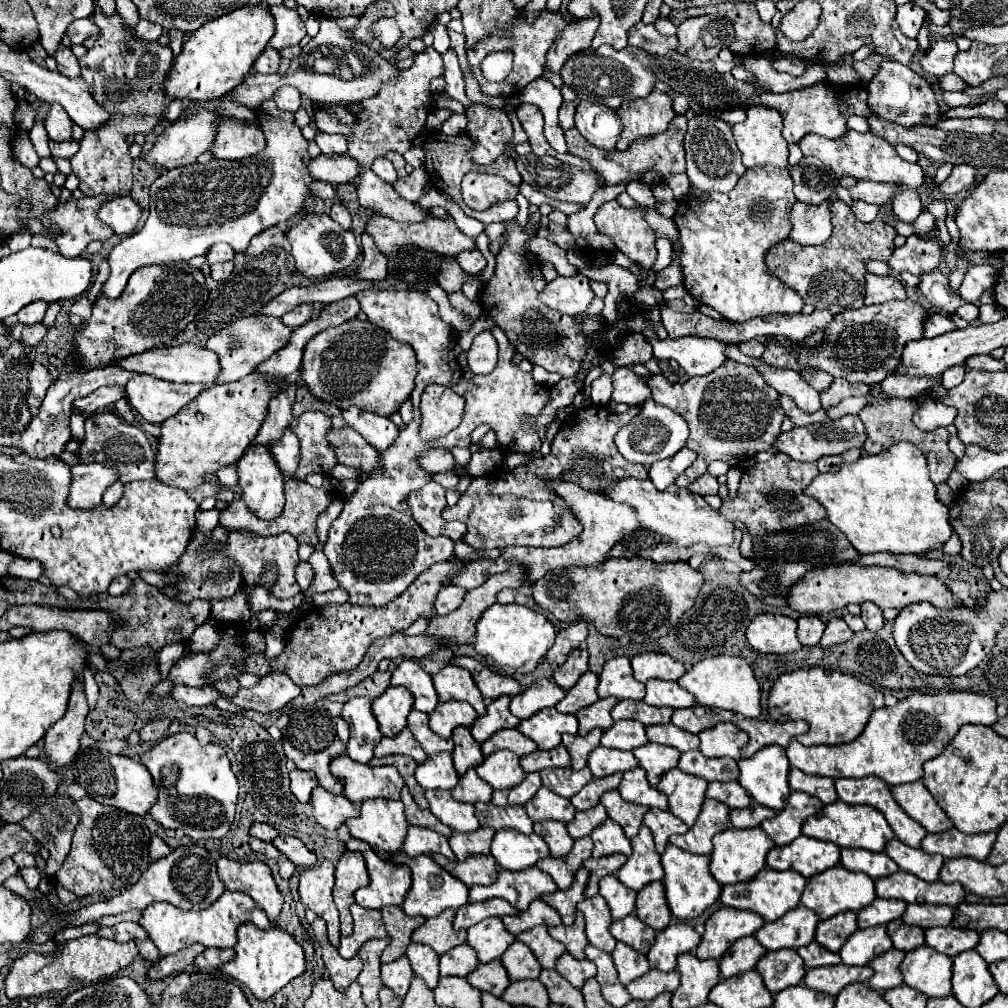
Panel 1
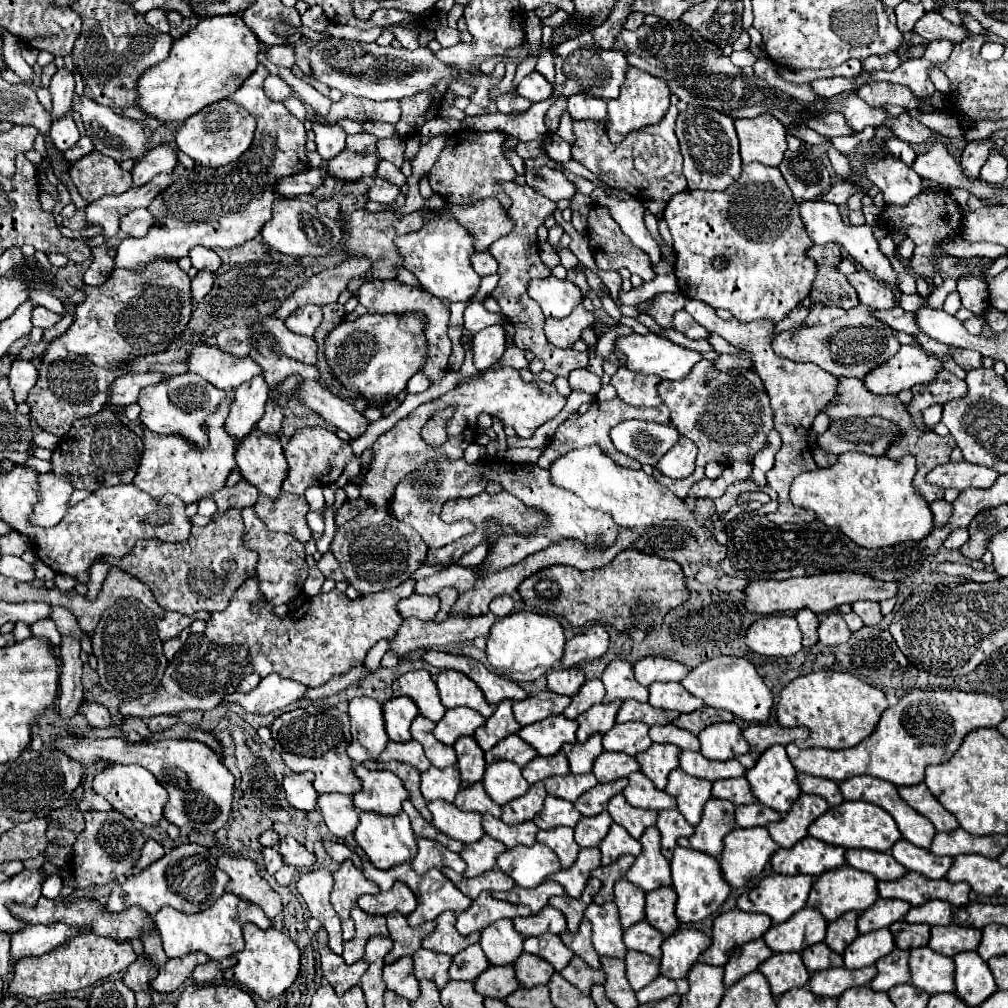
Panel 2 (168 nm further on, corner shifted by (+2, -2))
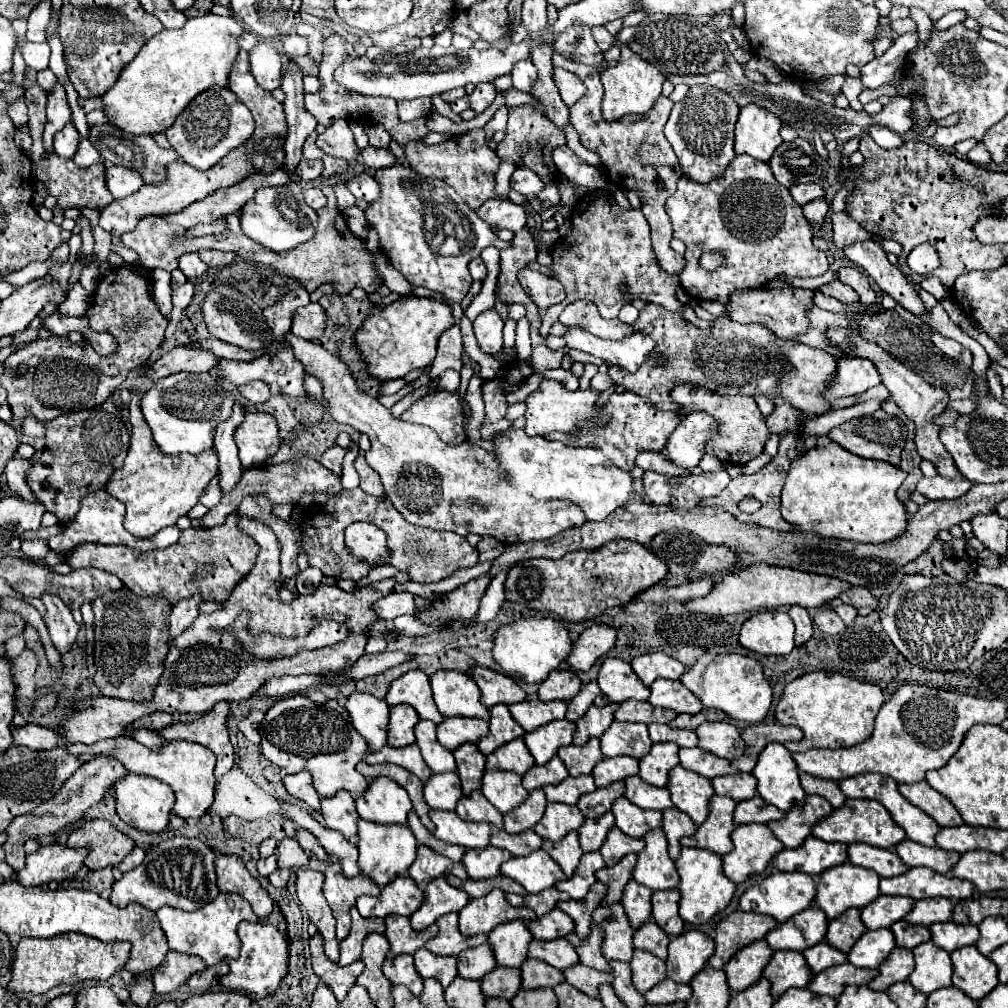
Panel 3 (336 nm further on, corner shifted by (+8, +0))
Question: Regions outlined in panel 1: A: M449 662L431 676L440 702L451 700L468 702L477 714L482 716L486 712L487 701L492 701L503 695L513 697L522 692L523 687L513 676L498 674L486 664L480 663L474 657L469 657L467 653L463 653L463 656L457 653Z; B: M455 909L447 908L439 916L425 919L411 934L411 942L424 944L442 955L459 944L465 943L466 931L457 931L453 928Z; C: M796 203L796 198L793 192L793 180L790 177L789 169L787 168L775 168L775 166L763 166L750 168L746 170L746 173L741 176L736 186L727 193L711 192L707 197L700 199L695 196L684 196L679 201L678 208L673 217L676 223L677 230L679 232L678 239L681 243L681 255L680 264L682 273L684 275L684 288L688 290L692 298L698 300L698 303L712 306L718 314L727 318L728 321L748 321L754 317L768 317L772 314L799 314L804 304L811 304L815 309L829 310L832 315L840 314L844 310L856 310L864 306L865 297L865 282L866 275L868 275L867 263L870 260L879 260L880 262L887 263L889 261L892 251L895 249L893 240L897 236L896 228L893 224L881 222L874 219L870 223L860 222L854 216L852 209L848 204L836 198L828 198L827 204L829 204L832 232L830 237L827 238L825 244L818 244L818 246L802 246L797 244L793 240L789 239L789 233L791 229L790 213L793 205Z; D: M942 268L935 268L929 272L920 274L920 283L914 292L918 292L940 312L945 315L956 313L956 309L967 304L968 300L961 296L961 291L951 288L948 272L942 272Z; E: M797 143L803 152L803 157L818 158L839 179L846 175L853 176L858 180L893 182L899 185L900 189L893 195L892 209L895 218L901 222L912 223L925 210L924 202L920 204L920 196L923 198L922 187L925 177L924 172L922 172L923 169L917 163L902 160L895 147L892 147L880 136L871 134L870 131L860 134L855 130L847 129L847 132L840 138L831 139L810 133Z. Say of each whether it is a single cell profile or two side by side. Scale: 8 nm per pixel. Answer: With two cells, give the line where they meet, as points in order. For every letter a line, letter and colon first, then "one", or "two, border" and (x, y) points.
A: two, border (450, 663), (463, 667), (471, 675), (480, 693), (487, 700)
B: one
C: two, border (788, 239), (778, 241), (764, 255), (764, 264), (770, 272), (791, 287), (805, 303)
D: one
E: one

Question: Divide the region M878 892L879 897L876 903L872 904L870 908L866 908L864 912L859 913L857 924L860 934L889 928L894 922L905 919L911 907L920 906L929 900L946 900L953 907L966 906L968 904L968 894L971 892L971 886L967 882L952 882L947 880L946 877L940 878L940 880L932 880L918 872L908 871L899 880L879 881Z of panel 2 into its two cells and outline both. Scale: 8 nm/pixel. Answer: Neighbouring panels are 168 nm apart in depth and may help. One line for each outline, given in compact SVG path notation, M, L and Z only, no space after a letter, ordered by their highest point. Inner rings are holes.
M908 871L896 881L879 881L879 897L909 902L911 907L929 900L946 900L953 907L966 906L971 886L967 882L952 882L947 878L932 880L918 872Z
M878 897L876 903L859 913L858 931L860 934L866 934L873 930L889 928L894 922L905 919L910 908L909 902Z

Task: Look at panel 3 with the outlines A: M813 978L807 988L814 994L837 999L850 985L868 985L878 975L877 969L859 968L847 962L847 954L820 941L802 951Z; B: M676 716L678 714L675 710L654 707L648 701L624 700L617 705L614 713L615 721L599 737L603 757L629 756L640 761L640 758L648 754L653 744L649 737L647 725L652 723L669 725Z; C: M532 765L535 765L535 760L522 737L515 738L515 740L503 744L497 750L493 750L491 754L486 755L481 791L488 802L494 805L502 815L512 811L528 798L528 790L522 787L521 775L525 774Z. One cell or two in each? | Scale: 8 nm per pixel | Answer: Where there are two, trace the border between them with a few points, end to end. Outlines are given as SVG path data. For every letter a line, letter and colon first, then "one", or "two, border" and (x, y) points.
A: two, border (846, 961), (827, 967), (813, 975)
B: two, border (615, 721), (640, 722), (646, 725)
C: two, border (485, 769), (508, 770), (520, 775)

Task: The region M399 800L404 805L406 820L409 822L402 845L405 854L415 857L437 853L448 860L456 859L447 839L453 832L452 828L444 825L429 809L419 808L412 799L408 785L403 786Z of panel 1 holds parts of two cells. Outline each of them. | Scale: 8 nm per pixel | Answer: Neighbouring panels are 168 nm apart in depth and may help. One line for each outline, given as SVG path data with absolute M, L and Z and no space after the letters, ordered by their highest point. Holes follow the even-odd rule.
M408 785L403 786L399 800L404 805L404 812L409 825L425 827L425 829L434 830L445 837L450 836L453 832L450 826L444 825L429 809L419 808L416 805L416 801L412 799Z
M409 825L402 849L408 857L437 853L448 860L456 859L447 837L425 827Z

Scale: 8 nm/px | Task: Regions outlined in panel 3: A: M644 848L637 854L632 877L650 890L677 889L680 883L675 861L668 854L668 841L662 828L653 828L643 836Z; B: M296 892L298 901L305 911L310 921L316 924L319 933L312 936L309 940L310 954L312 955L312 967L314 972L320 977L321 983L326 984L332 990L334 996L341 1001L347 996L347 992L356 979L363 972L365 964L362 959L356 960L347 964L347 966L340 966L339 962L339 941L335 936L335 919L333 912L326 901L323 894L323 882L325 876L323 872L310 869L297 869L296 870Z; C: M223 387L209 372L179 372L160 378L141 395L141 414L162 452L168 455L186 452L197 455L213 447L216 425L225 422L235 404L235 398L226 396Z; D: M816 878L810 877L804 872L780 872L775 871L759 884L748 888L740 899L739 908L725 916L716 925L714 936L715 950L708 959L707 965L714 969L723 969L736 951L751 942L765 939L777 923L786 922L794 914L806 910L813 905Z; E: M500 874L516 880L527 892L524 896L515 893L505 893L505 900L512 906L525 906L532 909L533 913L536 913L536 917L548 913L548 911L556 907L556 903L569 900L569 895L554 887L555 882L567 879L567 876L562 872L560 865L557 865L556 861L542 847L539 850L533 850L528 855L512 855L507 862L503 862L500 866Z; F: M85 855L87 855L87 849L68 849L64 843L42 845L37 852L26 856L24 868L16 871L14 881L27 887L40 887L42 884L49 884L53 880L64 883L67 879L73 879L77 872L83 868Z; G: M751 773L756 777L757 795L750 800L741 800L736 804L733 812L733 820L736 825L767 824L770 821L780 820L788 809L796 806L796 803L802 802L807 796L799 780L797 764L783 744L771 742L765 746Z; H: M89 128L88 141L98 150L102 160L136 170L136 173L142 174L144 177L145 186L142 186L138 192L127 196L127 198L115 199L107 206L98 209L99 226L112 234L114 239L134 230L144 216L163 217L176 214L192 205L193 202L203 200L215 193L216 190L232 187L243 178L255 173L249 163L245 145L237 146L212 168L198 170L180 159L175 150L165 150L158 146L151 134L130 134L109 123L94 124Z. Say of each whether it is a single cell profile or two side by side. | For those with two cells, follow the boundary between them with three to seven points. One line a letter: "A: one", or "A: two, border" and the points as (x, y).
A: one
B: two, border (319, 933), (325, 955), (336, 963)
C: one
D: two, border (740, 910), (767, 914), (777, 922)
E: two, border (553, 887), (544, 888), (535, 893), (527, 893)
F: one
G: two, border (757, 795), (771, 803), (784, 813)
H: two, border (179, 159), (176, 159), (165, 168), (166, 172), (159, 181), (145, 183)

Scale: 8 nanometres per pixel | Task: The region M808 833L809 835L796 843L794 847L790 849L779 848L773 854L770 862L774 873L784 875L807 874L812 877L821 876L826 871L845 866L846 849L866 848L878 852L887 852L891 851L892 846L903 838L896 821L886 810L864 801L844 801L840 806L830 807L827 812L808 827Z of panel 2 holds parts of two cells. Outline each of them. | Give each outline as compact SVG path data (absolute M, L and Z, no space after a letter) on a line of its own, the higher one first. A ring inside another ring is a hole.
M844 801L840 806L830 807L808 827L808 833L813 838L833 846L845 849L866 848L878 852L891 851L892 846L903 838L896 821L886 810L864 801Z
M808 835L790 849L779 848L771 859L774 873L821 876L824 872L845 866L845 848L827 844Z

